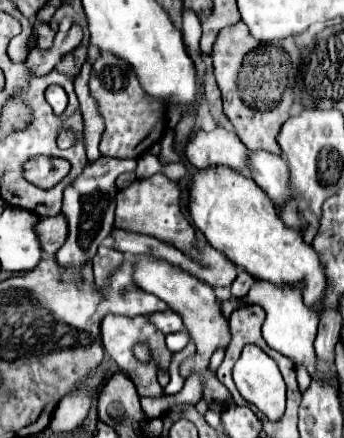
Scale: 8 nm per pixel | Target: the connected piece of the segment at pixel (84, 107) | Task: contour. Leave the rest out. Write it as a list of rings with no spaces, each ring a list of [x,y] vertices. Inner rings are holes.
[[[83,64],[79,78],[75,78],[75,92],[81,104],[81,112],[83,112],[83,120],[85,120],[85,152],[87,152],[87,160],[97,160],[101,156],[99,152],[99,138],[101,138],[101,128],[103,128],[103,118],[97,114],[95,102],[89,96],[89,88],[87,88],[87,80],[91,74],[91,64]]]

